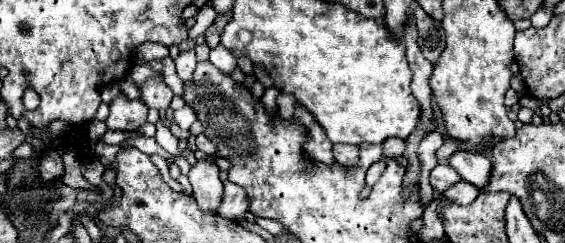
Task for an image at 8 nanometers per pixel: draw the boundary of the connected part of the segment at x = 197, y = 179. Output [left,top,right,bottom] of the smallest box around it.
[188,160,224,214]

